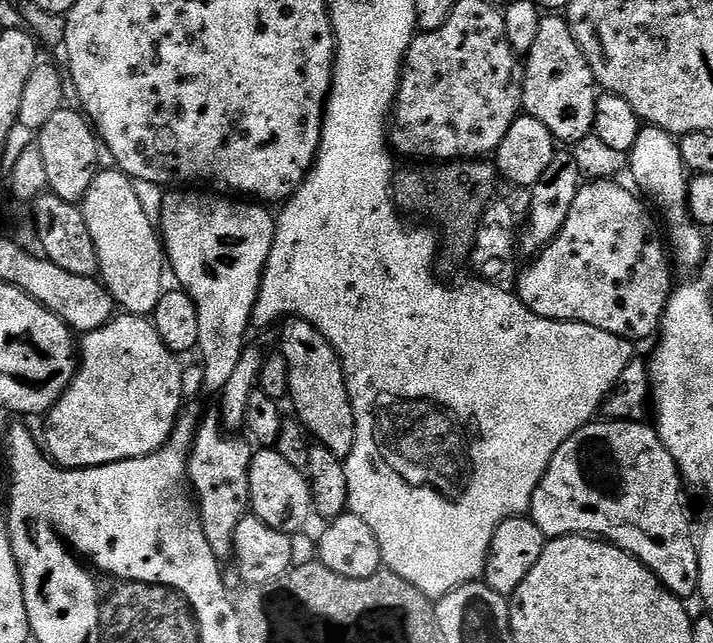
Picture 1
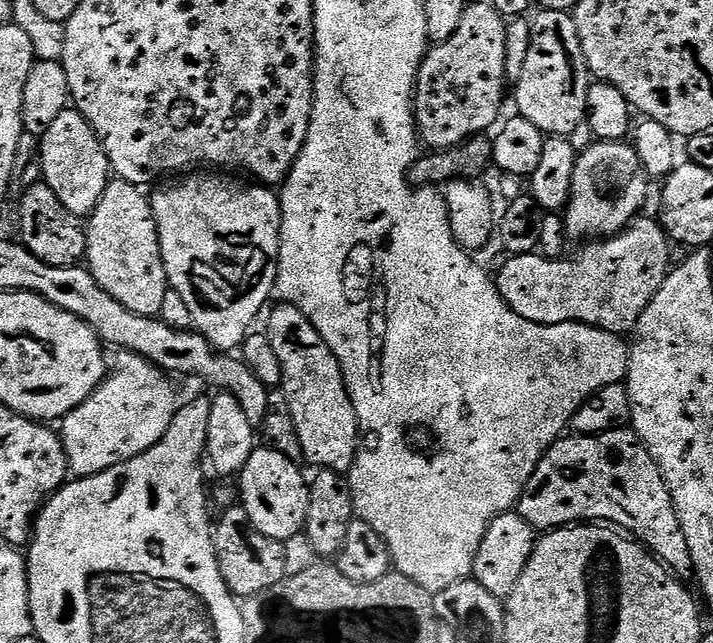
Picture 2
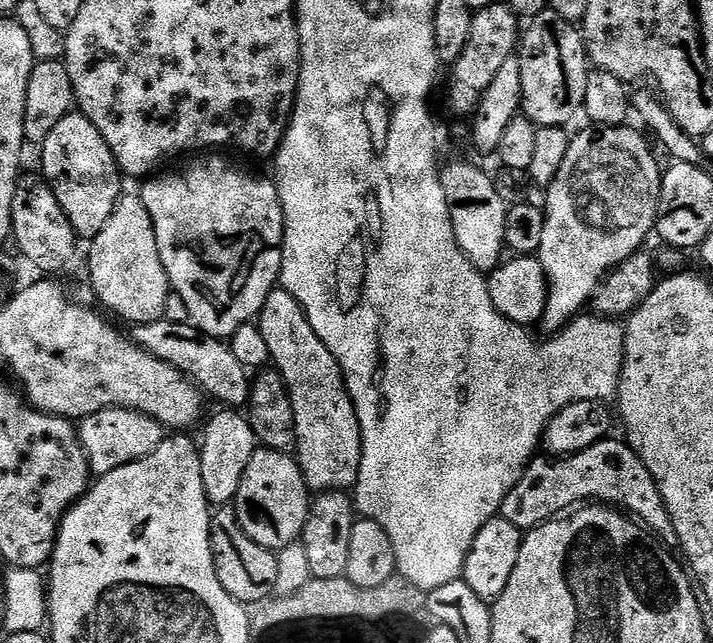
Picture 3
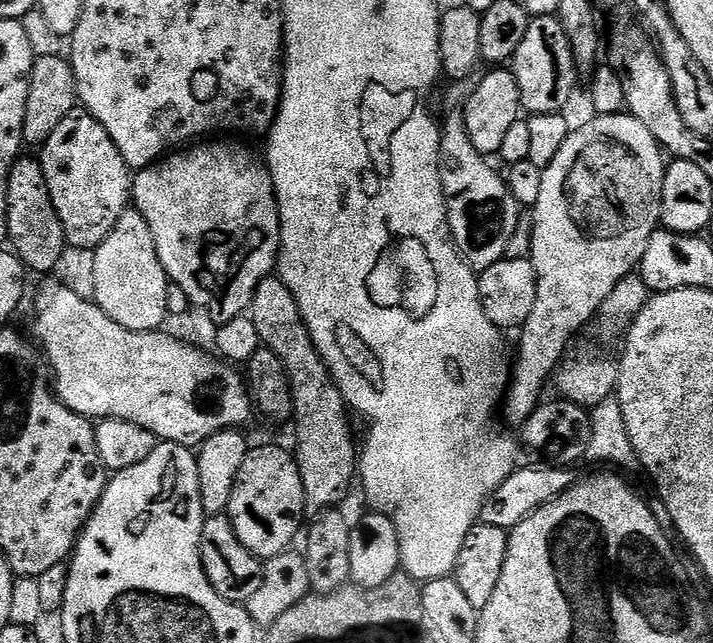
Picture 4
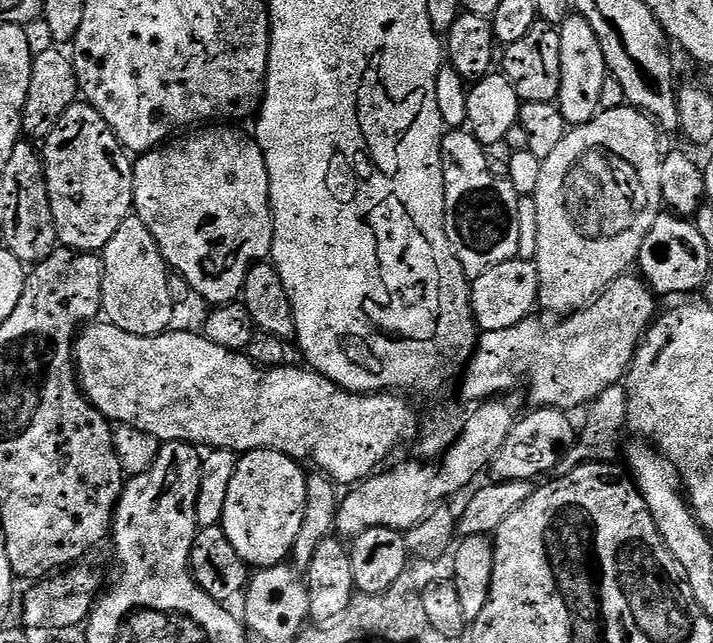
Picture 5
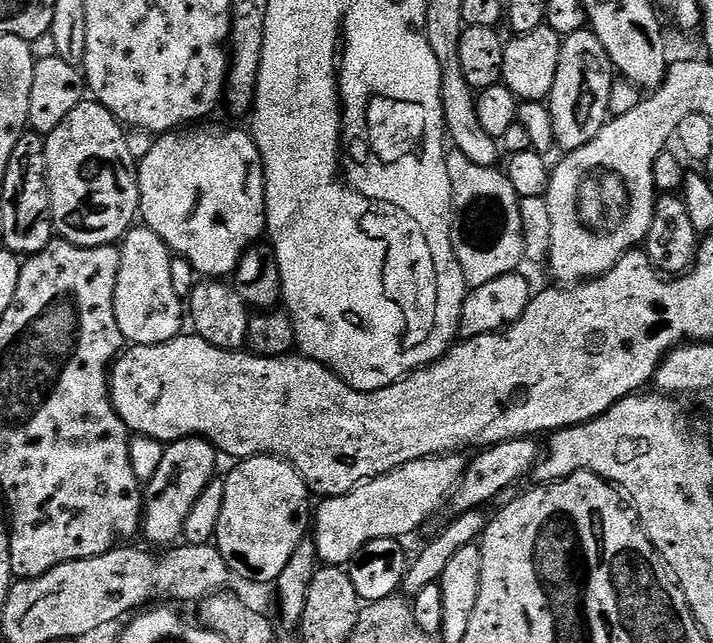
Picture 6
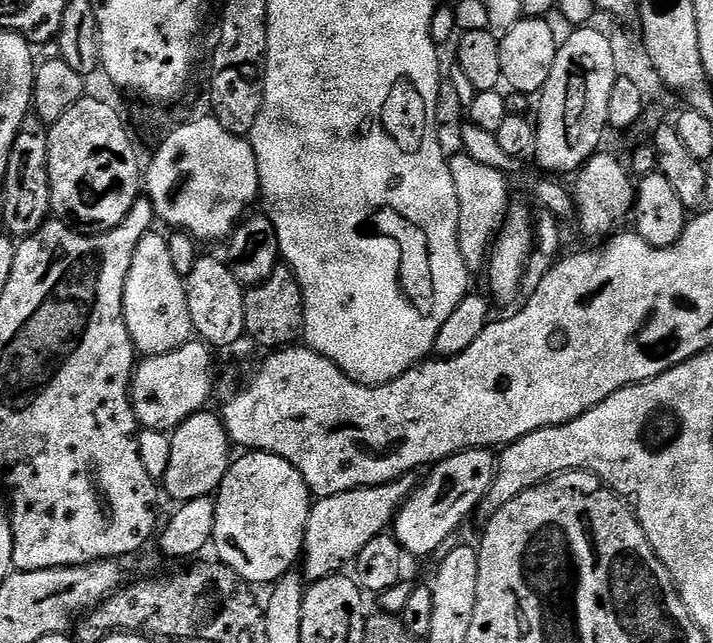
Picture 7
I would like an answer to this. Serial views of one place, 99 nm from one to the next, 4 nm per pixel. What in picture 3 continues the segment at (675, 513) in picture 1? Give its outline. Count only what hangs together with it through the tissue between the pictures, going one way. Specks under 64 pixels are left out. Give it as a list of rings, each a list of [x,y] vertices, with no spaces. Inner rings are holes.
[[[605,438],[569,456],[533,459],[524,469],[522,478],[506,494],[499,515],[506,522],[514,522],[514,526],[521,530],[531,530],[559,517],[573,506],[580,506],[585,502],[599,502],[631,514],[661,541],[675,541],[676,531],[650,470],[642,466],[642,458],[634,454],[627,442],[623,439],[612,439]]]

